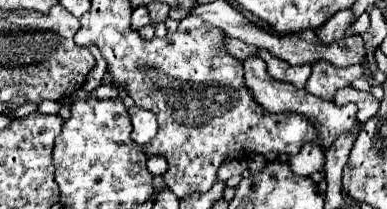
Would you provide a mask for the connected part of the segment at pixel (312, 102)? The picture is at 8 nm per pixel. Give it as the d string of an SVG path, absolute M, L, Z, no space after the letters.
M252 56L252 58L244 60L244 72L246 72L246 74L244 74L246 86L252 90L254 100L256 100L266 112L274 112L274 114L278 114L278 112L296 112L296 114L306 116L306 118L314 124L314 128L318 130L324 148L330 148L332 142L334 142L340 134L354 130L354 126L358 124L358 120L356 120L358 108L356 108L354 104L336 106L336 104L330 102L330 100L322 100L322 98L312 96L312 94L306 92L306 90L298 90L296 86L290 86L288 82L278 82L278 80L270 78L270 74L266 74L266 64L264 64L264 60L258 58L258 56Z

